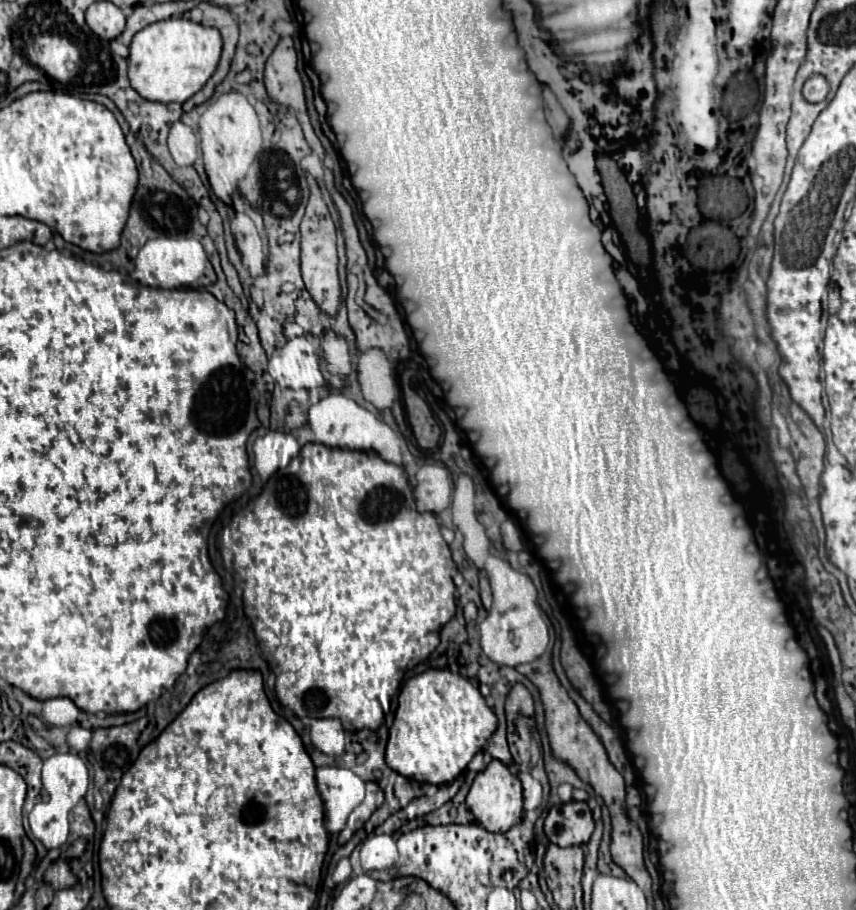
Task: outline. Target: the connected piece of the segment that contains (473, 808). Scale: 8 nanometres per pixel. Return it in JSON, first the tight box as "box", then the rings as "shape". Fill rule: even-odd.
{"box":[466,760,522,832],"shape":[[[492,760],[486,770],[478,772],[478,776],[474,778],[472,788],[466,796],[466,804],[476,822],[482,824],[488,832],[506,832],[522,820],[522,784],[506,764],[502,764],[500,760]]]}

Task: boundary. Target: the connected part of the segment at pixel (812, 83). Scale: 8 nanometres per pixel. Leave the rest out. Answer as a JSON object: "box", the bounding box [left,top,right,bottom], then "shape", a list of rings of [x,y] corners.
{"box":[802,76,830,102],"shape":[[[812,76],[806,80],[802,94],[808,102],[822,102],[828,96],[828,90],[830,90],[830,84],[824,76]]]}

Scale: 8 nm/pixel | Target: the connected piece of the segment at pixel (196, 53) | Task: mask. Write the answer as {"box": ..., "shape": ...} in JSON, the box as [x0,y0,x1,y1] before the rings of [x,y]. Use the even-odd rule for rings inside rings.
{"box":[130,18,222,104],"shape":[[[169,18],[160,20],[158,24],[148,24],[130,44],[130,84],[146,100],[162,104],[186,102],[200,92],[216,72],[220,52],[222,36],[216,28],[208,28],[186,18]]]}

